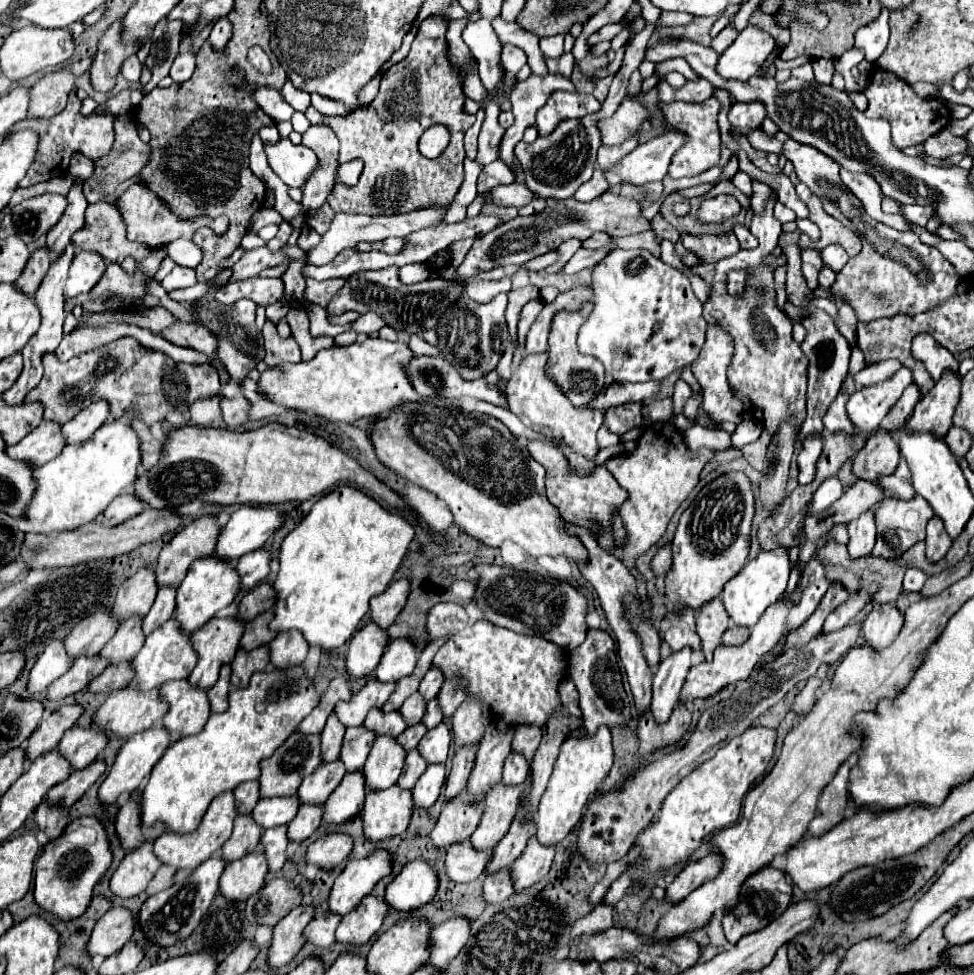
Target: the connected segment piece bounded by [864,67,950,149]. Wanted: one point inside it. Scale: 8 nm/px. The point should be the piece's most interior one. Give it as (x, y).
(913, 119)

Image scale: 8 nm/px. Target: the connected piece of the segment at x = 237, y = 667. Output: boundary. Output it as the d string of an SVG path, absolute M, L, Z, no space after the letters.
M268 645L256 647L252 651L246 651L246 649L240 647L236 657L234 657L234 661L232 661L232 677L230 677L232 687L248 685L250 675L254 675L258 671L264 671L268 663L270 663L270 649L268 649Z

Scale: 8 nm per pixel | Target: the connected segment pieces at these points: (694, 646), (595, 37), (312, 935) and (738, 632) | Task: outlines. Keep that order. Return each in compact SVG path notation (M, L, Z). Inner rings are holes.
M668 611L668 617L672 621L672 627L664 633L664 641L670 645L670 649L680 651L684 647L690 647L692 651L700 651L702 645L694 625L694 613L682 613L682 617L674 617L674 613Z
M624 23L604 25L600 31L596 31L596 33L592 33L592 35L588 37L588 47L594 47L594 45L596 45L596 43L600 43L600 41L610 41L616 33L620 33L620 31L622 31L622 27L624 27Z
M328 911L324 917L312 919L308 923L308 927L304 929L306 939L312 941L318 947L330 947L336 941L334 931L336 931L340 919L342 919L342 915L340 913L332 913L332 911Z
M732 627L732 629L728 629L728 631L724 633L722 643L724 643L726 647L736 647L736 645L742 645L742 643L746 641L746 637L748 637L748 635L750 635L750 631L748 631L748 629Z

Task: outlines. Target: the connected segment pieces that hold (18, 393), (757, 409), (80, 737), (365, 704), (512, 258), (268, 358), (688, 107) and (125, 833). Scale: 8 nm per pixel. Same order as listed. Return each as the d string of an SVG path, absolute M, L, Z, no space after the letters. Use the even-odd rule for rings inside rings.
M68 245L68 247L66 247L66 253L62 253L62 257L58 257L58 261L54 261L54 263L50 265L50 269L48 269L44 281L40 283L38 291L34 293L34 301L36 301L36 307L38 307L38 311L40 311L42 321L40 321L40 327L38 327L38 331L34 333L34 337L30 337L30 341L28 341L28 343L24 345L24 349L22 349L24 369L22 369L18 381L16 381L6 393L2 393L2 399L4 399L4 403L8 403L8 405L20 405L20 403L24 401L24 397L40 383L40 379L42 379L42 355L44 355L44 353L54 353L56 347L58 347L58 343L60 343L60 339L62 339L62 323L64 323L64 317L66 317L66 315L64 315L62 285L64 285L64 281L66 281L66 269L68 269L68 265L70 265L74 253L76 253L74 245Z
M772 189L772 197L764 205L764 213L754 213L750 231L760 241L760 245L752 251L738 251L732 257L726 257L718 261L716 265L702 265L702 269L692 271L700 275L706 283L712 285L712 293L708 303L704 305L704 319L708 325L718 325L724 331L728 331L734 339L734 357L728 367L728 381L740 399L748 399L748 415L758 419L764 429L768 429L772 435L778 433L782 421L786 421L790 415L794 417L796 431L800 433L802 421L806 417L806 371L809 360L800 345L792 339L792 321L782 315L782 311L774 305L774 273L766 273L762 269L762 285L766 285L766 299L762 305L746 293L746 301L742 297L730 297L726 293L726 273L730 269L752 269L754 265L760 265L766 255L772 253L772 249L778 245L778 235L782 231L780 221L774 217L774 205L776 205L776 189Z
M72 727L64 733L60 741L60 753L72 763L74 769L82 769L98 759L106 743L108 743L106 731Z
M376 677L368 679L368 683L356 695L352 695L350 701L340 701L336 705L338 719L346 727L358 727L358 725L362 725L364 719L366 719L366 713L372 707L382 707L388 701L390 693L394 691L394 685L396 685L396 681L382 683Z
M606 191L598 199L582 205L576 203L576 199L564 199L558 201L556 209L546 207L542 213L536 213L532 217L514 217L512 221L498 225L498 229L494 229L486 237L478 237L468 251L464 263L458 267L458 273L466 277L476 277L478 271L520 265L530 261L532 257L554 251L566 239L588 239L594 231L604 231L608 235L634 235L646 229L650 229L650 221L642 215L642 207L634 197L622 197Z
M272 321L264 323L262 329L264 335L264 363L268 367L276 367L280 363L298 363L300 357L296 355L296 339L288 337L288 339L280 339L276 325Z
M710 97L702 103L684 103L684 101L672 101L672 103L658 103L662 115L664 115L664 123L668 131L676 131L680 135L684 135L684 143L682 147L674 153L668 175L672 179L680 179L680 177L692 177L698 175L714 165L718 165L720 161L720 131L718 131L718 113L720 113L720 103L716 101L716 97Z
M134 791L132 797L120 807L118 817L116 817L116 833L122 841L122 847L126 851L132 851L140 845L140 841L148 839L158 839L166 827L162 823L154 825L144 825L140 817L140 793Z

